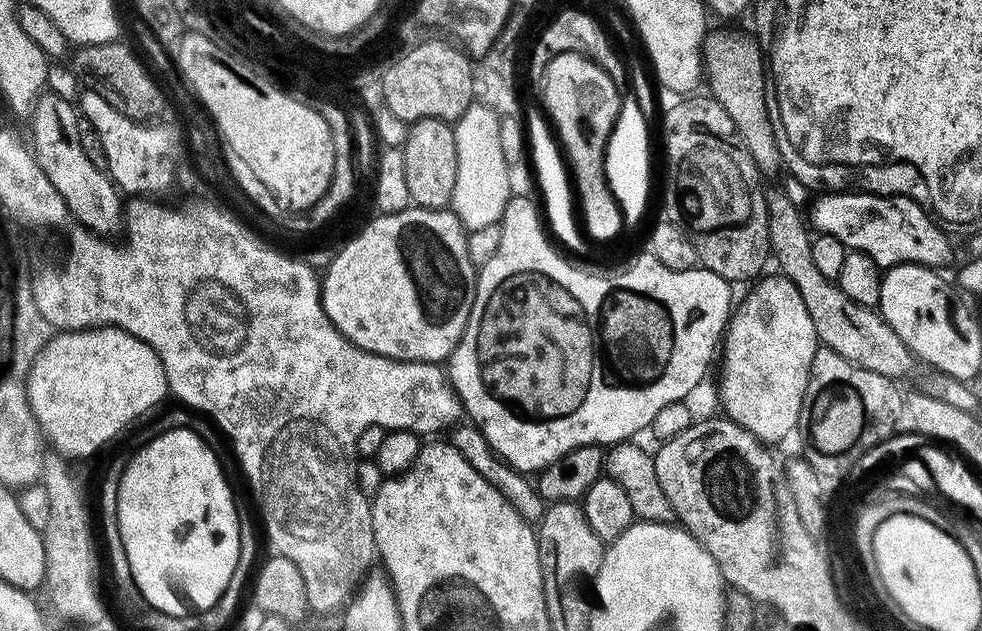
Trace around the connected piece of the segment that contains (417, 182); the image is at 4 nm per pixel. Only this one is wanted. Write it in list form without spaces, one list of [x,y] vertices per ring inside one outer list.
[[[426,118],[409,127],[402,145],[406,162],[406,190],[409,201],[418,208],[444,210],[452,203],[454,178],[458,178],[458,150],[453,125],[446,120]]]

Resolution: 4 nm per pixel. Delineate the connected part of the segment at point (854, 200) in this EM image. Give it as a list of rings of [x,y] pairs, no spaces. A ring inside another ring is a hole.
[[[851,191],[820,194],[813,200],[816,201],[812,204],[811,227],[816,227],[817,233],[838,238],[838,242],[853,252],[874,258],[881,270],[899,264],[921,264],[940,270],[952,256],[952,244],[943,232],[945,229],[922,206],[918,206],[918,202],[910,198]]]

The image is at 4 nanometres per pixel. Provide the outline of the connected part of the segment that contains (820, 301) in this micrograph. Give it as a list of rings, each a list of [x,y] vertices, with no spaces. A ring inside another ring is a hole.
[[[769,187],[766,206],[771,255],[775,263],[776,260],[780,263],[779,271],[782,275],[794,282],[794,286],[798,286],[798,294],[802,294],[802,302],[806,302],[806,311],[810,314],[810,322],[814,322],[817,341],[823,347],[834,350],[834,354],[842,354],[846,362],[854,362],[854,366],[862,366],[862,370],[874,370],[874,374],[885,376],[887,380],[900,382],[903,376],[910,375],[912,367],[917,367],[918,361],[906,342],[894,334],[879,311],[854,302],[854,298],[846,298],[840,285],[834,280],[828,280],[819,273],[818,266],[814,266],[812,236],[806,227],[805,217],[804,220],[800,217],[795,202],[782,189]]]

